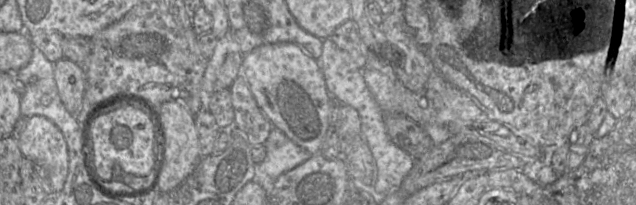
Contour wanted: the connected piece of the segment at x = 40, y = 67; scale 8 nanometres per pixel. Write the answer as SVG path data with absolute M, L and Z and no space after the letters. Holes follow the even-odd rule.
M32 46L33 53L30 62L16 72L18 79L27 84L27 87L44 88L44 94L59 98L59 92L54 78L54 64L36 47ZM36 76L36 83L31 83L30 78Z

